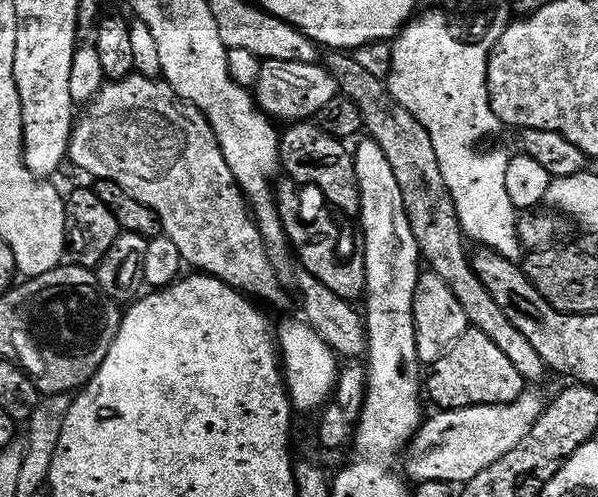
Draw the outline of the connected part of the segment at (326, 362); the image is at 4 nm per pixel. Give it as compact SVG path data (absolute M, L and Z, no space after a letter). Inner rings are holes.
M301 319L298 320L290 320L282 329L277 329L276 339L280 349L280 363L284 369L286 391L290 393L291 405L297 411L299 408L302 412L316 411L317 413L327 403L325 400L329 396L331 399L332 393L337 389L340 360L334 349L315 328L311 328Z

